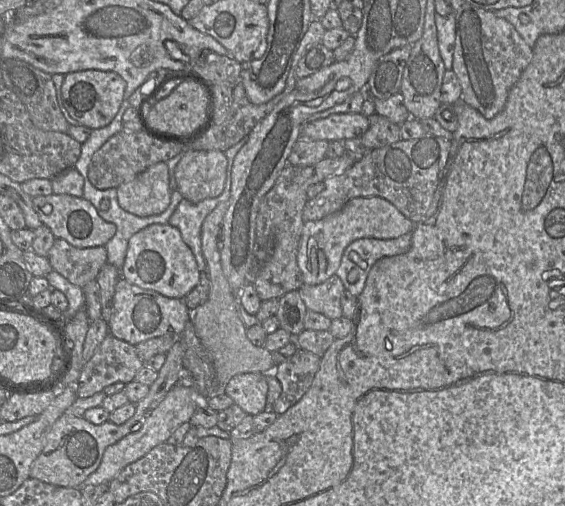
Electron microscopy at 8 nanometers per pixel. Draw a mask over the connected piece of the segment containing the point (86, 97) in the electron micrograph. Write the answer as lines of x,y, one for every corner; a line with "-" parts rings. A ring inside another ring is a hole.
84,70
68,73
62,83
62,98
69,114
82,126
99,129
109,125
117,115
124,99
126,81
116,72

